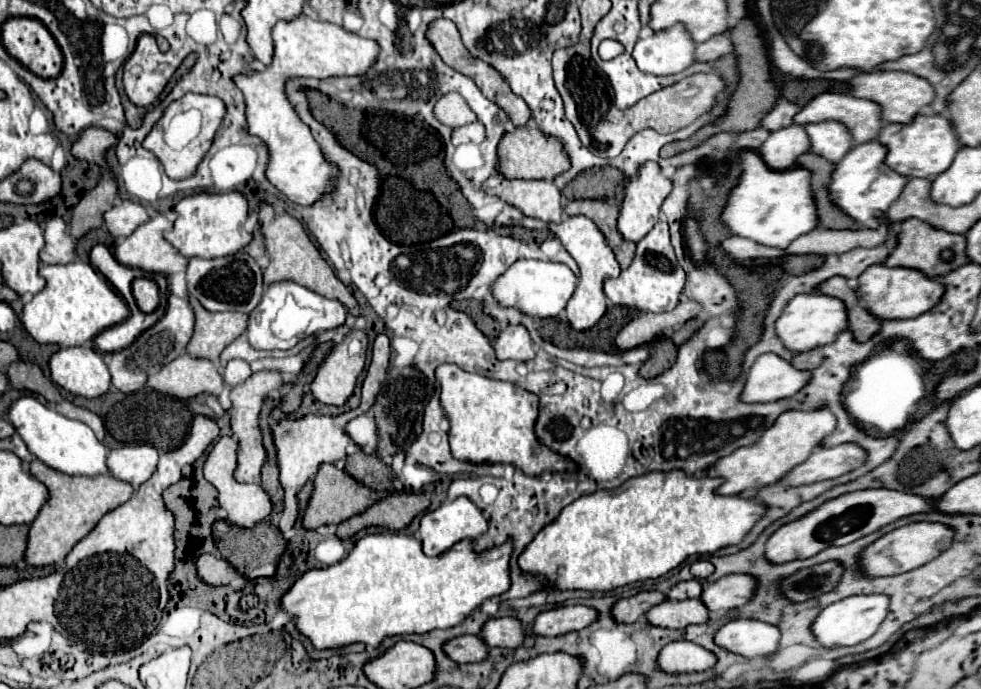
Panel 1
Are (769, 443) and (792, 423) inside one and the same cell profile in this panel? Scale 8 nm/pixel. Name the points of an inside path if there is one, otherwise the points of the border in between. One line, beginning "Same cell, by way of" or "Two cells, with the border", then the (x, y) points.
Same cell, by way of (777, 433)

